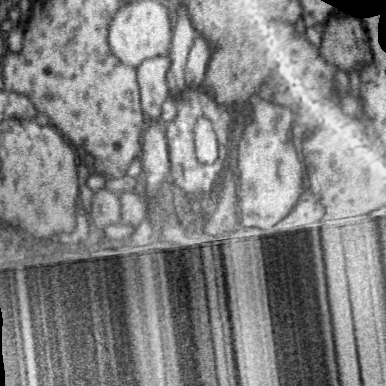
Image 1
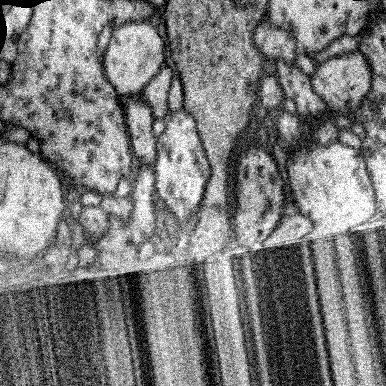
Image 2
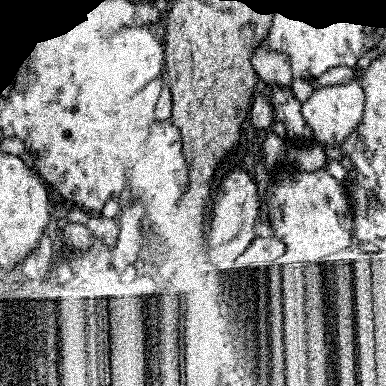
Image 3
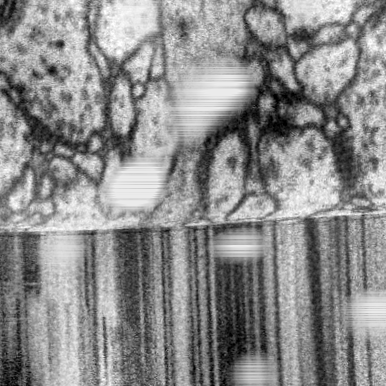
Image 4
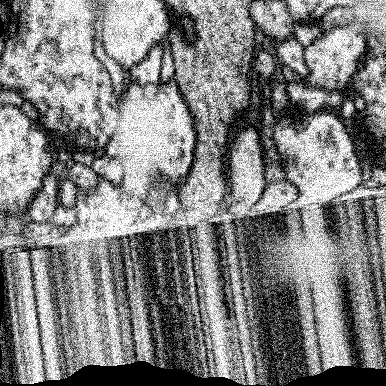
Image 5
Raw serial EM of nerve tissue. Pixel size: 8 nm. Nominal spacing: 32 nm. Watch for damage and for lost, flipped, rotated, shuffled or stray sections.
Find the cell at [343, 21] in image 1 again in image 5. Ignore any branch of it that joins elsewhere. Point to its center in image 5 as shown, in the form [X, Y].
[333, 58]

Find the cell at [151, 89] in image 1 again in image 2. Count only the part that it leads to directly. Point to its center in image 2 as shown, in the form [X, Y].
[139, 116]

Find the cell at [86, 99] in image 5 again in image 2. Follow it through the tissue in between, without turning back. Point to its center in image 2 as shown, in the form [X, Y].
[56, 90]

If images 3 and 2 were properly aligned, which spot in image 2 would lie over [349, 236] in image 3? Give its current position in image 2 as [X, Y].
[374, 205]

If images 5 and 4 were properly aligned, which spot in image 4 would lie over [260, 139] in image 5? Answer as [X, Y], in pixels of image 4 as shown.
[242, 149]

